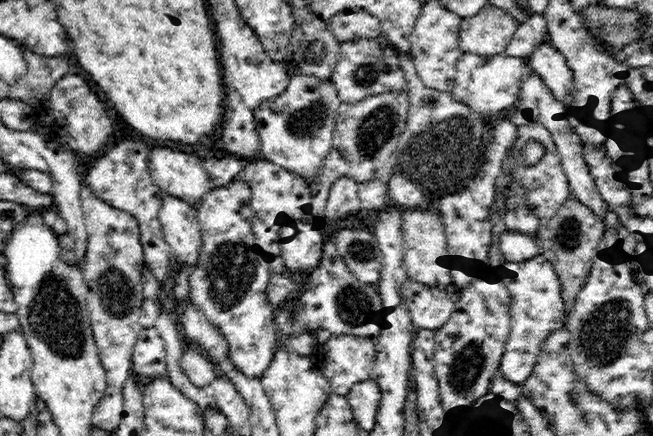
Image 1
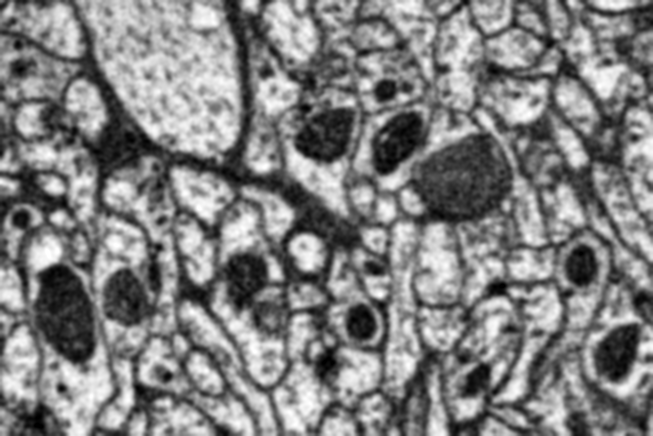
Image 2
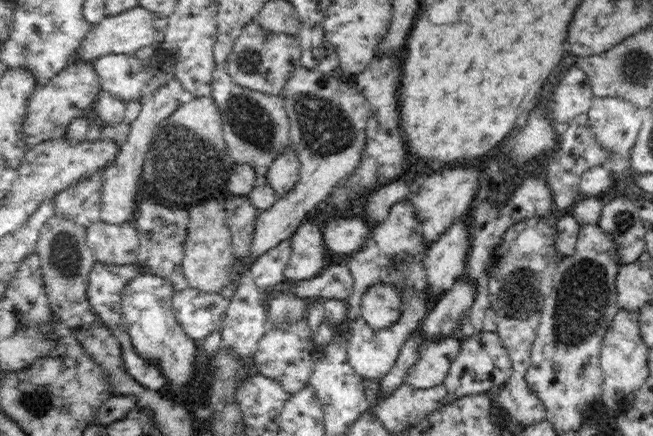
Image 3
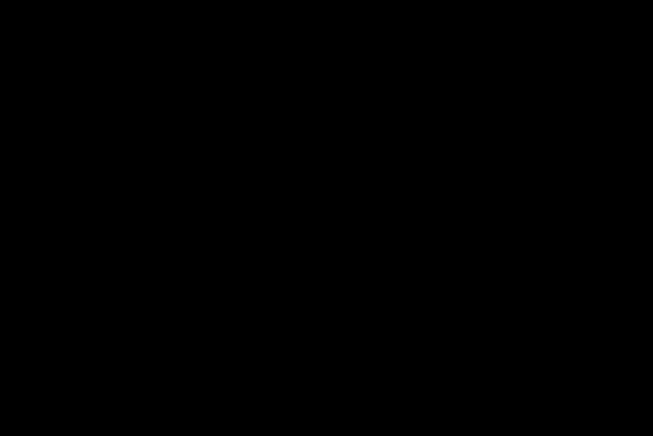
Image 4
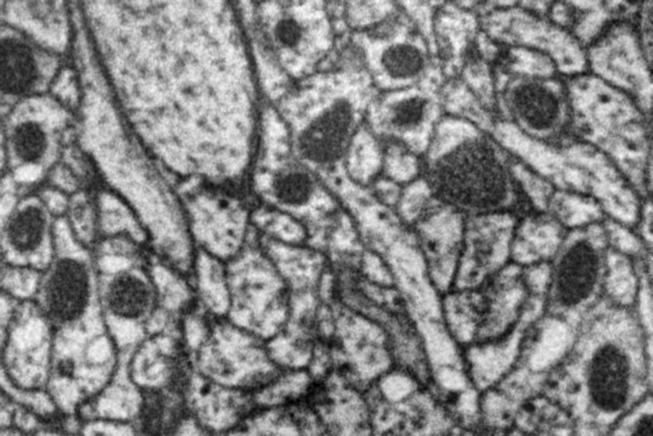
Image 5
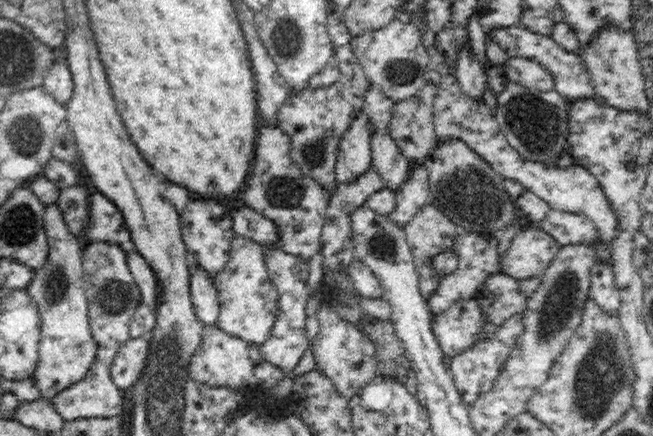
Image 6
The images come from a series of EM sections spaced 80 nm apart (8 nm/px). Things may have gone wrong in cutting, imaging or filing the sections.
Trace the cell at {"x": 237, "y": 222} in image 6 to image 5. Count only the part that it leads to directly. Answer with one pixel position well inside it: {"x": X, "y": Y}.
{"x": 275, "y": 223}

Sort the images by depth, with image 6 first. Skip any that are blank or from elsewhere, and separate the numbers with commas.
6, 5, 3, 2, 1

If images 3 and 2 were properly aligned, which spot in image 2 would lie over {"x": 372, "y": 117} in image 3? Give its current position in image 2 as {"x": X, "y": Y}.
{"x": 276, "y": 127}

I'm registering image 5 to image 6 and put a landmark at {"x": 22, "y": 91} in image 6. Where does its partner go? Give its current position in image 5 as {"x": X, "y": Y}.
{"x": 24, "y": 97}

